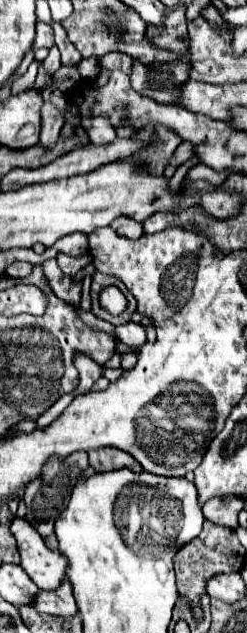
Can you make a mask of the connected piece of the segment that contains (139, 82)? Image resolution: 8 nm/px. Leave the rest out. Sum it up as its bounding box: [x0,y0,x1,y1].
[130,57,188,105]

